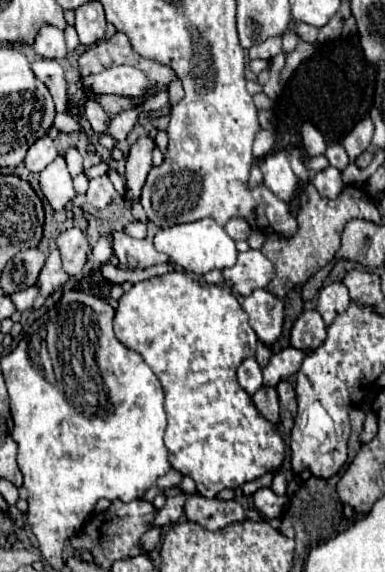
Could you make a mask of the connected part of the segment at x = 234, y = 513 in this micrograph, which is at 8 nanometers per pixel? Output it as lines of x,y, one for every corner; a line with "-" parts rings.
193,494
185,504
185,514
191,522
201,524
207,530
221,530
233,522
245,518
245,510
235,500
207,500
199,494

